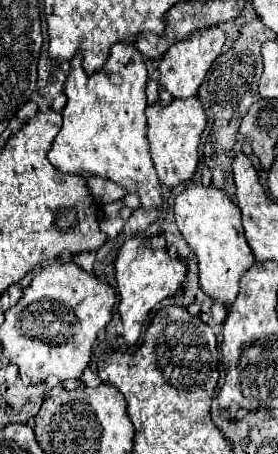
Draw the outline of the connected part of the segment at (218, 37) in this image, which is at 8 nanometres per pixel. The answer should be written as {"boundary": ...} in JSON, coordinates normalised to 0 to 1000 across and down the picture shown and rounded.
{"boundary":[[[745,59],[745,64],[716,64],[709,73],[687,73],[673,86],[629,95],[586,126],[572,156],[572,187],[594,192],[622,214],[694,214],[709,209],[716,187],[730,183],[766,130],[795,117],[795,104],[809,95],[809,73],[788,59]]]}

